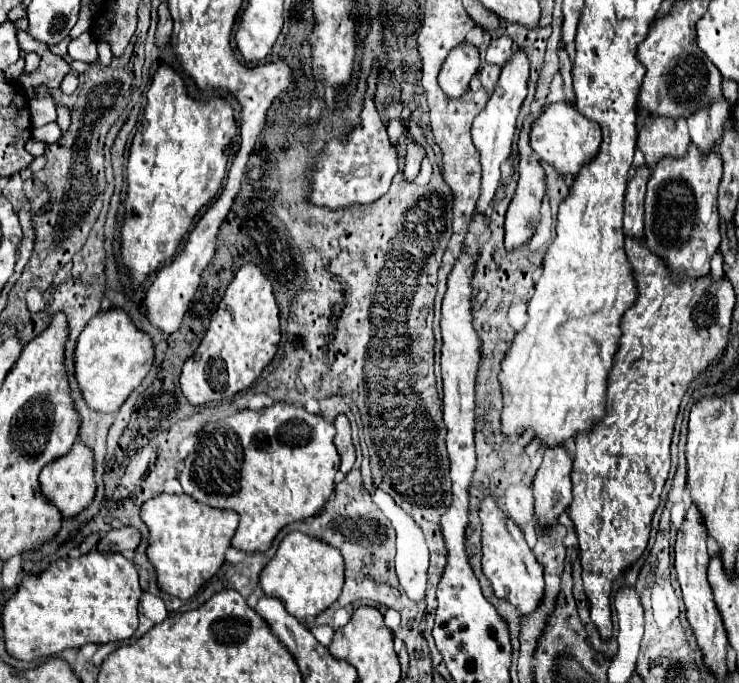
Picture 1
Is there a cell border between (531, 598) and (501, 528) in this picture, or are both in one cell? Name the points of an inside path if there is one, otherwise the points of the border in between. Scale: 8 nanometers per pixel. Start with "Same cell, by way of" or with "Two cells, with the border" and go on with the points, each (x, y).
Same cell, by way of (518, 564)

